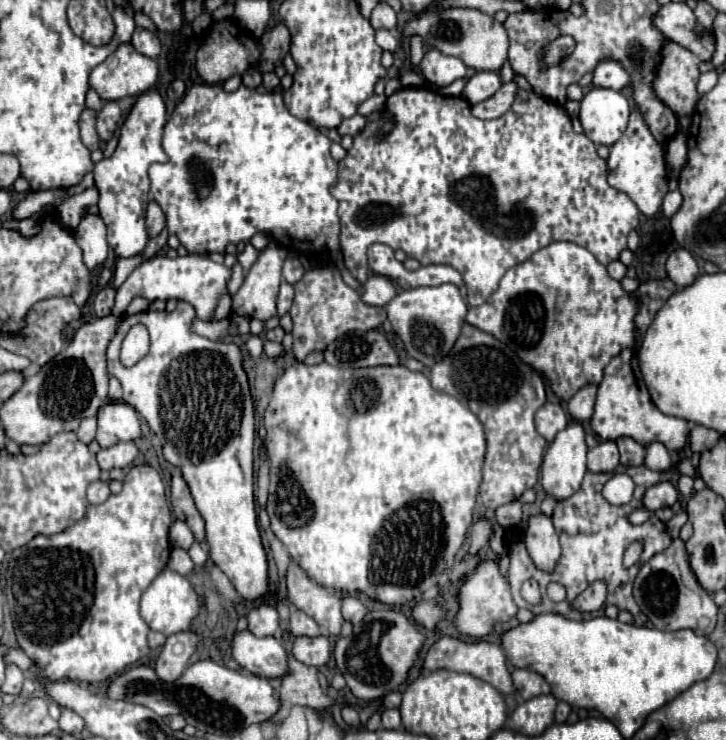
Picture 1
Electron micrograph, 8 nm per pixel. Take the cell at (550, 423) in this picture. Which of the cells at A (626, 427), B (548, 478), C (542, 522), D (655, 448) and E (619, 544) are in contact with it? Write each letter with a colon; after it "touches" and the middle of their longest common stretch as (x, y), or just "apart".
A: apart
B: touches (558, 433)
C: apart
D: apart
E: apart

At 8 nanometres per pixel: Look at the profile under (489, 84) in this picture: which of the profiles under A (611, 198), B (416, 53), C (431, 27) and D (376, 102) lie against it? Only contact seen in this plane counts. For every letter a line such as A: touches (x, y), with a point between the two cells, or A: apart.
A: touches (465, 99)
B: apart
C: touches (488, 70)
D: apart

